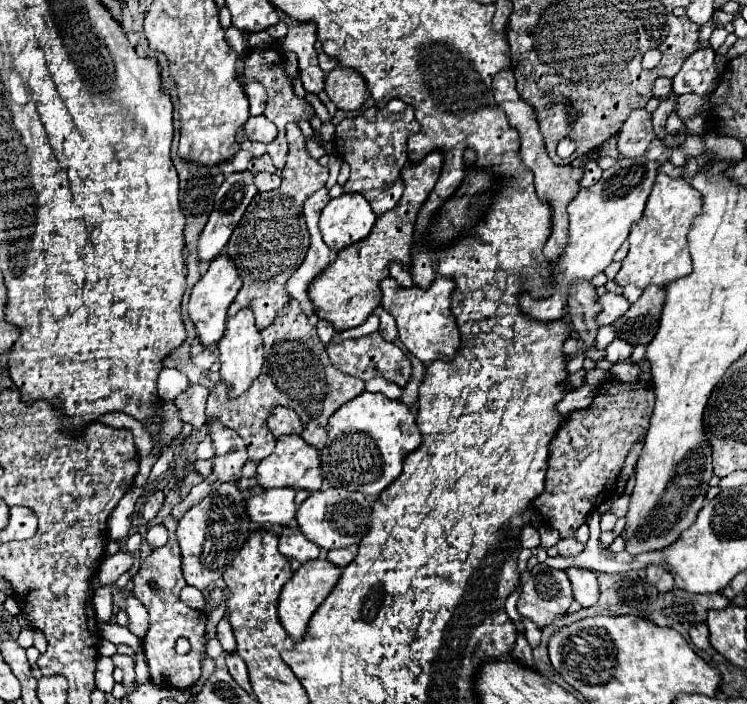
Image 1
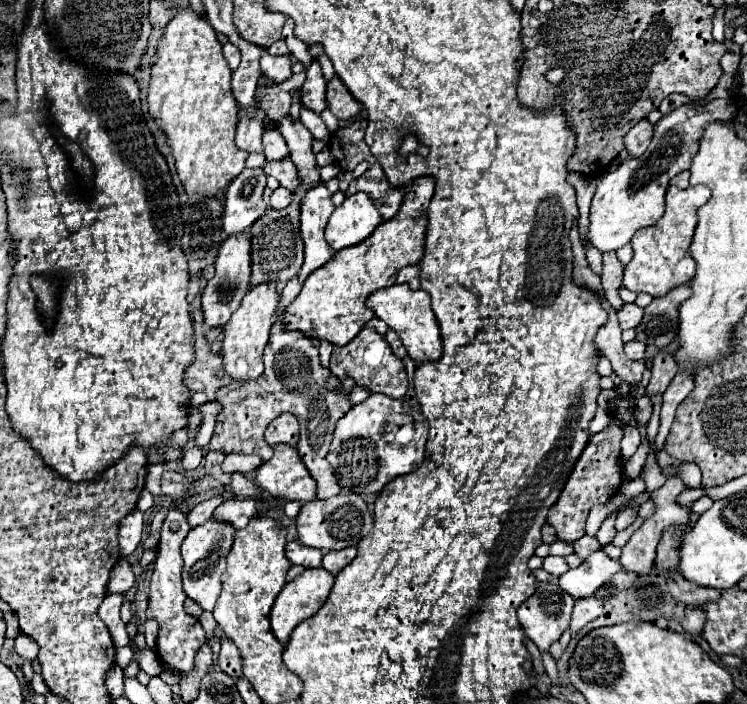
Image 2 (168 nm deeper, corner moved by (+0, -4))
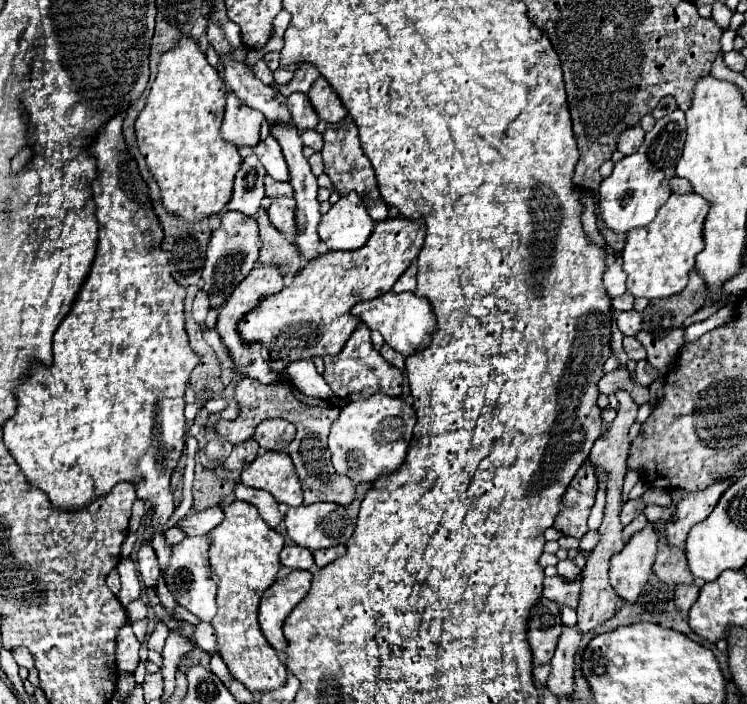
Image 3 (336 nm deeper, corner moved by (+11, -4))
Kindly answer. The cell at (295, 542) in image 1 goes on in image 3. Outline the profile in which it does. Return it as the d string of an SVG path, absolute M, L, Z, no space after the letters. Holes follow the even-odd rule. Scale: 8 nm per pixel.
M284 546L280 552L280 560L284 566L290 566L294 570L310 570L314 566L312 552L302 546Z

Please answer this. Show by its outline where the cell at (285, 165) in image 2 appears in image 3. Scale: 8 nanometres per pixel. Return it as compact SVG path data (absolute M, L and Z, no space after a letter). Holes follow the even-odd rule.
M266 176L266 196L268 198L278 198L278 196L292 196L294 190L288 182L276 182L270 176Z

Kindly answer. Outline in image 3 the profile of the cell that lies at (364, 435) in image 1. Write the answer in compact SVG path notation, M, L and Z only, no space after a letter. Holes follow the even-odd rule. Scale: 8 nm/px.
M374 394L346 404L340 410L340 418L332 424L328 448L332 452L332 464L338 474L344 474L356 484L374 482L382 474L398 470L404 462L412 430L416 424L416 412L402 398Z

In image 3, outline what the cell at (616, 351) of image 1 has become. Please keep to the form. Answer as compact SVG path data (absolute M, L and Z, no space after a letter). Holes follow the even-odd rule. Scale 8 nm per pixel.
M634 336L624 338L624 350L626 350L628 358L632 358L632 360L636 360L636 362L646 358L646 350L644 350L644 346L642 346Z

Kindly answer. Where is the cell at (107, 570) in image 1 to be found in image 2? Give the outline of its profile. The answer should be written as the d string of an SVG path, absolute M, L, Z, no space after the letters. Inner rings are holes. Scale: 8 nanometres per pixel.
M121 558L115 568L111 570L111 578L109 578L109 584L107 584L107 592L127 592L131 586L135 584L135 576L133 576L133 570L131 570L131 564L127 562L127 558Z

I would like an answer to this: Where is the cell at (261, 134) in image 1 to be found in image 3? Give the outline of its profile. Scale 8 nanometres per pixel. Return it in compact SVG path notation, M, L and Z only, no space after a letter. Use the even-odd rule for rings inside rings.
M268 136L264 142L260 142L256 148L254 148L256 156L260 158L260 162L264 164L266 172L274 178L274 180L280 180L280 182L290 182L290 172L288 172L288 166L286 166L286 160L282 156L282 150L280 150L280 144L276 138Z

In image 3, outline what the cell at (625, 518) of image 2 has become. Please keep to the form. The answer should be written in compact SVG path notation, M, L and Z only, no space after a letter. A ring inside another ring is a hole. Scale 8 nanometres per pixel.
M636 498L636 500L628 500L624 506L622 506L622 524L630 524L640 512L644 512L644 500L642 498Z

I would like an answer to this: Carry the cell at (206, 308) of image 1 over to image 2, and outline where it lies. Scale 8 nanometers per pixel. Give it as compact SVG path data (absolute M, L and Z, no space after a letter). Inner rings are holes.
M241 232L241 234L229 236L221 244L221 250L219 250L217 260L215 260L215 276L207 282L207 286L201 294L203 318L205 318L205 324L211 328L223 328L229 322L231 314L239 308L241 298L249 290L249 276L251 276L251 268L249 268L249 264L251 264L251 258L249 258L251 242L249 242L249 238L251 236L247 232Z

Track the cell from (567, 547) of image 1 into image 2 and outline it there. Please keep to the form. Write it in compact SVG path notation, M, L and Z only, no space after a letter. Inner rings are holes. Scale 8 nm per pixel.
M583 536L581 540L577 540L575 544L573 544L573 548L575 548L575 554L579 556L579 558L587 558L591 552L595 552L595 550L599 550L599 542L597 542L597 538L591 538L591 536Z

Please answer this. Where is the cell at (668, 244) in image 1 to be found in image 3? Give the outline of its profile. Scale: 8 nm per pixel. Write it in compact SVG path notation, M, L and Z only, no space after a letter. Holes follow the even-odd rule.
M694 192L672 194L646 228L634 228L628 232L626 248L622 252L624 272L628 274L628 294L658 300L674 296L686 288L688 272L694 268L696 256L704 250L702 230L708 206L710 204Z

